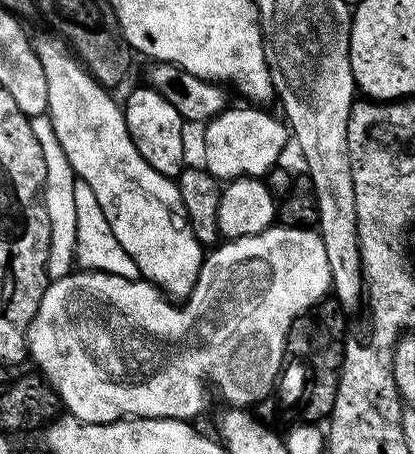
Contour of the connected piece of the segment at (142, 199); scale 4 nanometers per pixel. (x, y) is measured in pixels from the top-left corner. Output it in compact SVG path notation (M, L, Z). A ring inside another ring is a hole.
M45 47L40 48L39 51L41 68L47 77L49 98L47 114L55 129L55 137L59 137L59 145L63 145L63 153L67 153L67 161L71 165L74 176L80 182L91 185L103 213L109 219L119 245L123 245L125 252L133 256L138 272L166 296L174 295L175 298L184 300L202 278L200 275L203 244L195 237L193 227L189 224L183 197L179 193L177 184L172 178L156 172L140 156L129 136L124 110L119 103L117 107L116 101L96 83L98 80L88 70L85 72L80 67L82 64L68 50L66 51L61 47Z

